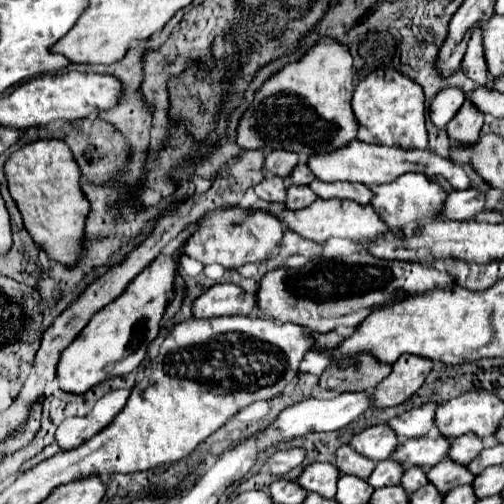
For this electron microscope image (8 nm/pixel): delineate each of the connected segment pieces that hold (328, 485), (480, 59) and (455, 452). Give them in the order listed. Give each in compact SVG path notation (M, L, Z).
M311 463L303 469L297 483L305 491L313 491L319 493L321 497L333 499L337 479L339 479L339 469L333 469L331 463Z
M475 27L475 31L469 39L469 47L467 47L467 53L461 61L461 69L469 79L473 79L481 85L487 85L489 71L487 71L487 61L485 61L485 51L483 51L481 27Z
M471 433L451 439L451 449L449 449L449 459L459 463L459 465L467 465L471 463L479 453L483 451L483 443L479 437L471 437Z

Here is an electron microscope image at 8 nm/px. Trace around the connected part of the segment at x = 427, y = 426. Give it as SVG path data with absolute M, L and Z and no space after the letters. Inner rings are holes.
M425 403L417 409L411 409L391 421L387 421L387 425L397 433L397 437L423 437L427 435L435 425L433 425L433 417L435 417L435 403Z

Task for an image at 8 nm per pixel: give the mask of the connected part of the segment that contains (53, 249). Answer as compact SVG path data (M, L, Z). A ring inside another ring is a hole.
M39 139L23 145L5 161L3 171L9 193L15 199L33 241L39 243L51 259L73 265L81 253L79 239L83 237L89 201L81 191L81 171L67 143L61 139Z

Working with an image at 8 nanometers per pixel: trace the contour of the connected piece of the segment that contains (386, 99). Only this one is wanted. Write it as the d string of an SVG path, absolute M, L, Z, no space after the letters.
M375 69L357 83L353 95L353 111L359 121L357 139L403 149L427 149L425 131L425 95L423 89L395 69Z

